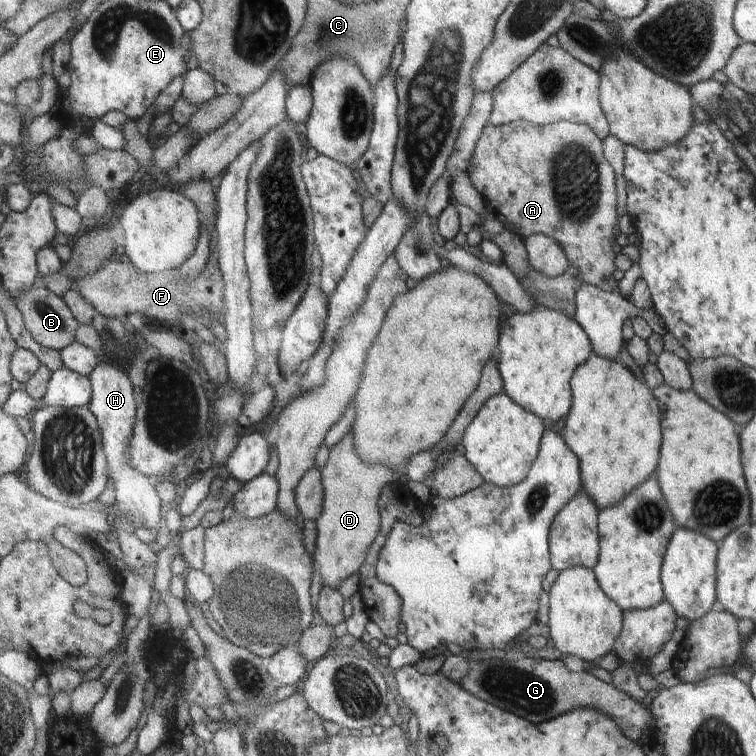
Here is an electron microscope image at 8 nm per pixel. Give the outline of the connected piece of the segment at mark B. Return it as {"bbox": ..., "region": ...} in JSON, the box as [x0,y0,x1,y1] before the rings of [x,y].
{"bbox":[17,288,81,351],"region":[[[34,288],[26,290],[17,306],[23,313],[26,327],[44,347],[64,351],[73,343],[77,342],[77,331],[80,329],[81,323],[75,318],[71,307],[65,302],[65,299],[54,291],[46,288]]]}

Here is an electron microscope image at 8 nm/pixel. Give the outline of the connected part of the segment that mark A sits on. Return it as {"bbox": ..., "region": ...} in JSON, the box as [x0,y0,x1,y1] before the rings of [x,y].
{"bbox":[468,119,618,291],"region":[[[517,119],[502,125],[488,122],[482,130],[468,171],[474,189],[484,198],[495,217],[520,239],[541,233],[555,239],[564,250],[569,264],[579,269],[583,283],[604,291],[618,290],[613,277],[616,267],[611,248],[612,232],[618,220],[615,173],[604,158],[603,142],[590,127],[559,121],[545,126]]]}

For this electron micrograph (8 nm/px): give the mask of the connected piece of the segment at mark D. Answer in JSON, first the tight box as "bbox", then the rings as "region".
{"bbox":[314,430,401,590],"region":[[[351,430],[344,440],[332,448],[330,463],[323,468],[326,502],[323,514],[317,521],[319,536],[314,560],[322,574],[324,587],[335,590],[346,578],[360,574],[365,566],[372,546],[383,529],[383,512],[379,506],[381,495],[389,483],[401,481],[388,468],[364,463],[357,454],[354,438]]]}

